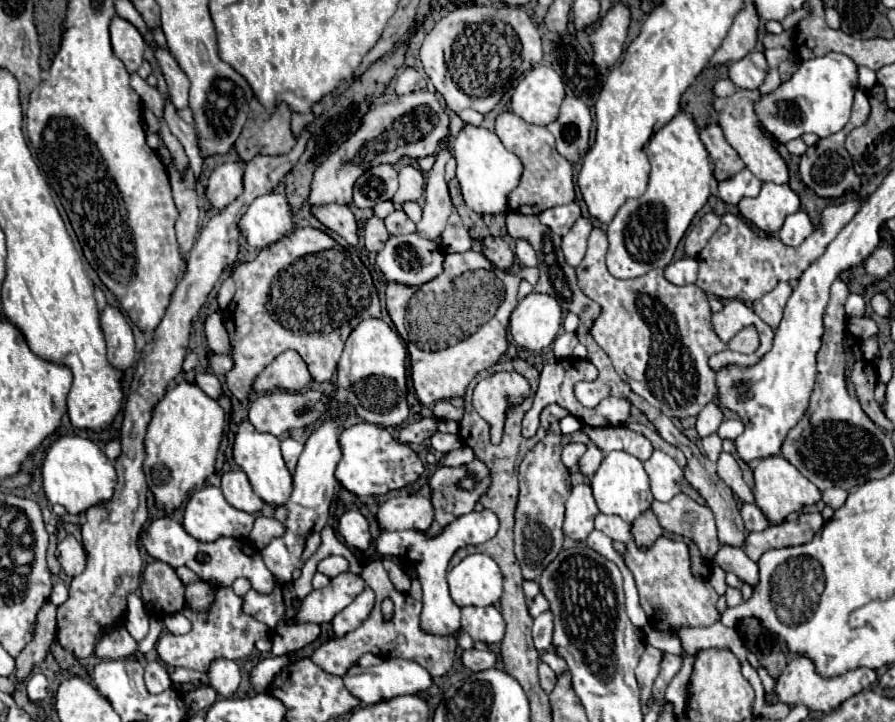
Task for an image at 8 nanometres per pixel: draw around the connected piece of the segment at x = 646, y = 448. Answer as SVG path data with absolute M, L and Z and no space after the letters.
M621 425L619 427L597 427L597 429L585 427L583 431L603 453L621 449L621 451L635 455L639 461L647 461L653 453L651 441L643 433L631 431L631 429L621 427Z

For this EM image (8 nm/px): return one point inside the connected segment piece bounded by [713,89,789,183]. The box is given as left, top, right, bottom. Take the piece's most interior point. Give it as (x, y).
(735, 114)

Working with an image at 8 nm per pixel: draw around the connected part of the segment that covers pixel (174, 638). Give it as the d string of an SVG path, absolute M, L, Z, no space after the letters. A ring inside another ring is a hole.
M215 587L215 599L207 611L191 611L191 607L185 605L181 613L191 619L191 631L185 635L161 635L157 641L161 661L171 667L207 673L213 659L247 659L253 653L255 643L270 634L265 623L259 623L257 619L251 619L251 615L243 613L243 597L235 595L233 587Z

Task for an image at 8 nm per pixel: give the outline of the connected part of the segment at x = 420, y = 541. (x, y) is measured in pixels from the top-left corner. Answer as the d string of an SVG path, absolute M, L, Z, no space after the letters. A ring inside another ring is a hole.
M483 509L483 511L471 511L467 515L457 517L455 521L451 521L447 527L443 527L443 531L439 535L427 535L423 531L381 531L379 537L375 539L375 549L381 555L393 555L393 557L401 557L405 563L409 561L411 565L415 563L415 571L417 577L421 581L423 587L423 611L421 611L421 627L427 633L435 633L435 635L453 635L461 625L461 611L455 605L455 601L449 595L447 589L447 565L453 557L453 553L459 547L467 547L467 545L479 545L489 541L491 537L497 535L499 529L499 521L495 517L495 513Z

